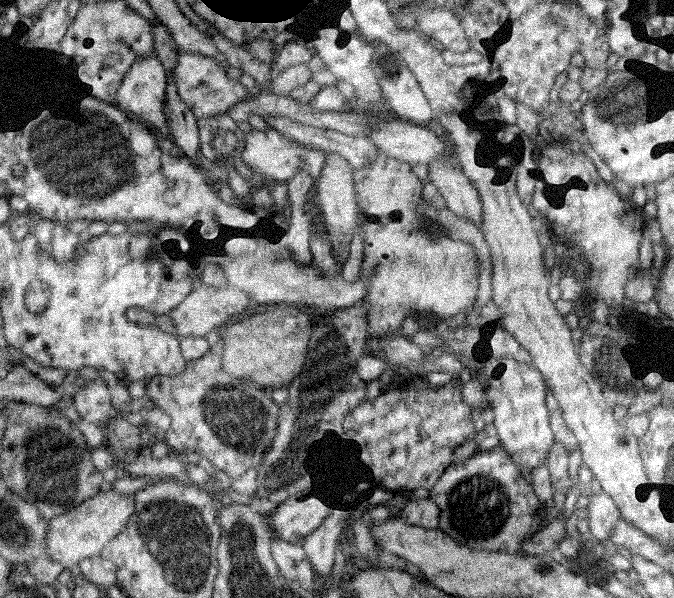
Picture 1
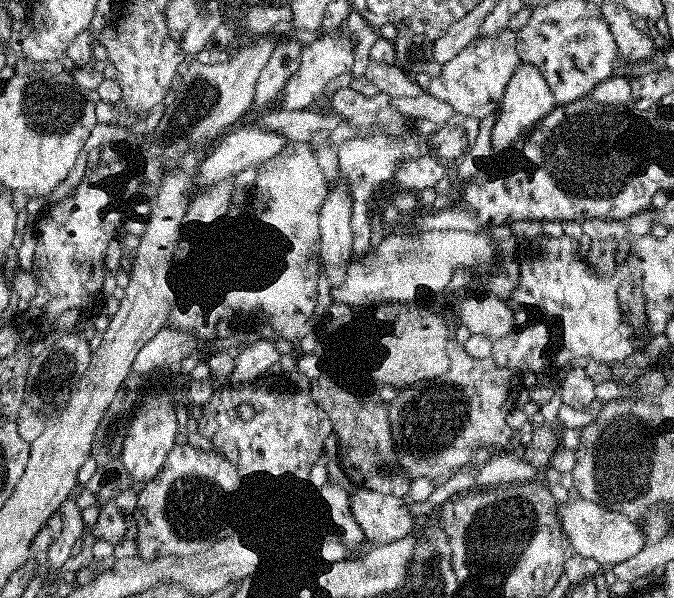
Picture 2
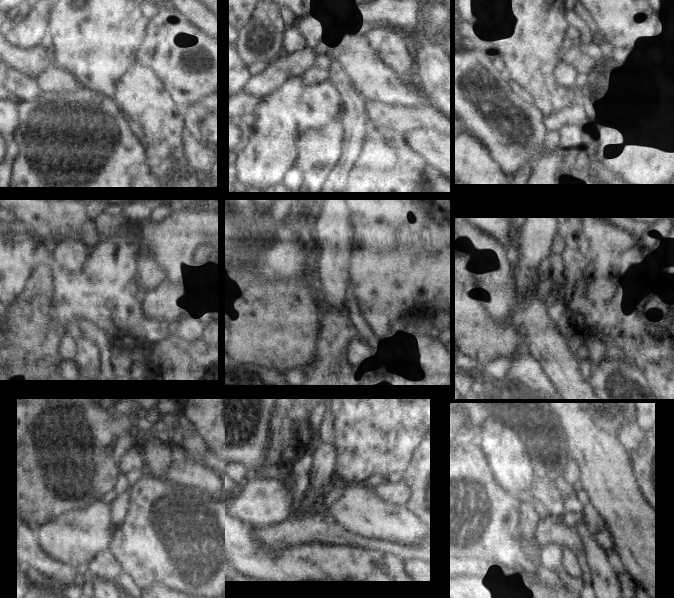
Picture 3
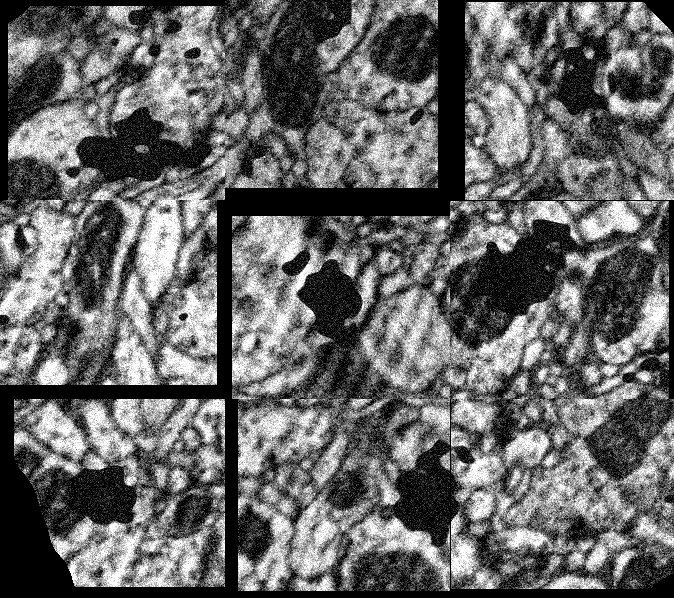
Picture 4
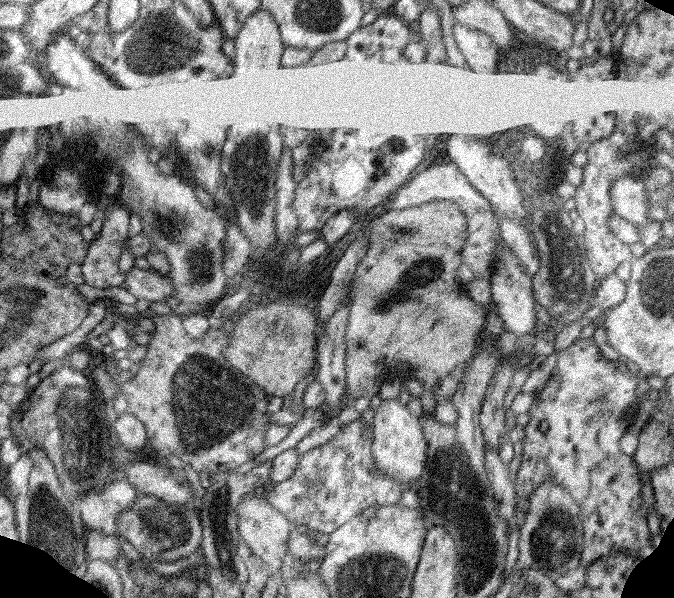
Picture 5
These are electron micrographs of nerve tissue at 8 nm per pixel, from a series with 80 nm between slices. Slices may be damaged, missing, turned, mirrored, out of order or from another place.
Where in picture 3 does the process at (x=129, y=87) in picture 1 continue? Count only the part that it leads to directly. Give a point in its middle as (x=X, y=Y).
(x=140, y=94)

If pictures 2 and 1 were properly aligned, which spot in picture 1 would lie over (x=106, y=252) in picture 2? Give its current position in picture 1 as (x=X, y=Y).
(x=567, y=252)

